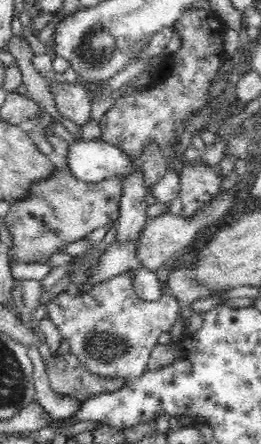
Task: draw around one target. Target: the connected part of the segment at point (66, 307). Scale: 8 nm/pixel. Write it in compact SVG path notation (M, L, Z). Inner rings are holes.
M126 273L118 274L106 282L100 282L90 290L79 294L62 293L49 302L47 311L49 319L55 323L62 338L68 342L70 352L77 356L88 372L97 376L119 377L126 380L145 374L150 354L157 345L160 334L168 332L172 324L178 320L180 307L178 299L169 292L163 293L157 301L142 300L136 295L132 278Z

